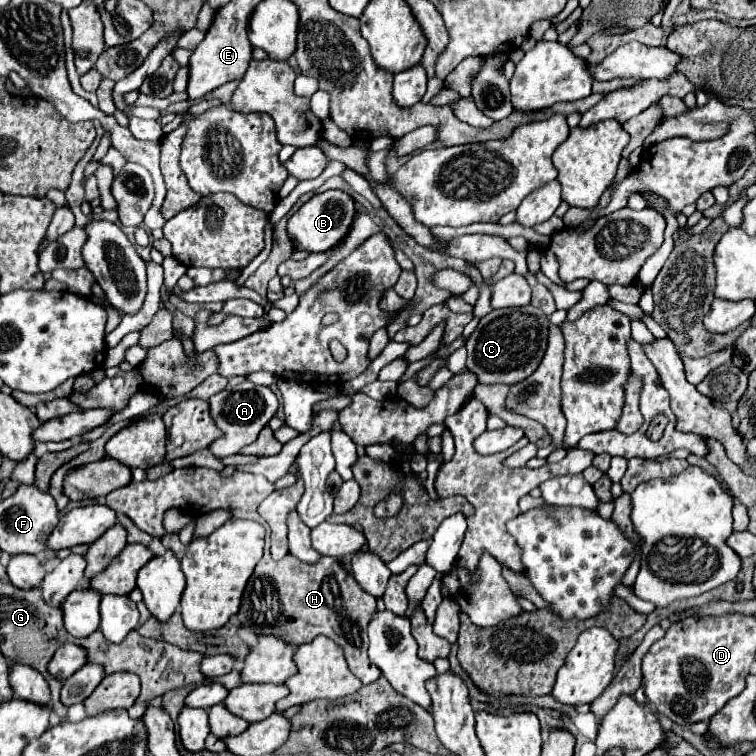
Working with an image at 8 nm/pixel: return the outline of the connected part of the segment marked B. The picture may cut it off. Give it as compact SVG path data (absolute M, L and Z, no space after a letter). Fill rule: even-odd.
M325 191L311 197L287 223L289 237L295 241L295 249L307 249L311 253L321 253L333 249L349 231L355 217L355 201L345 191Z

